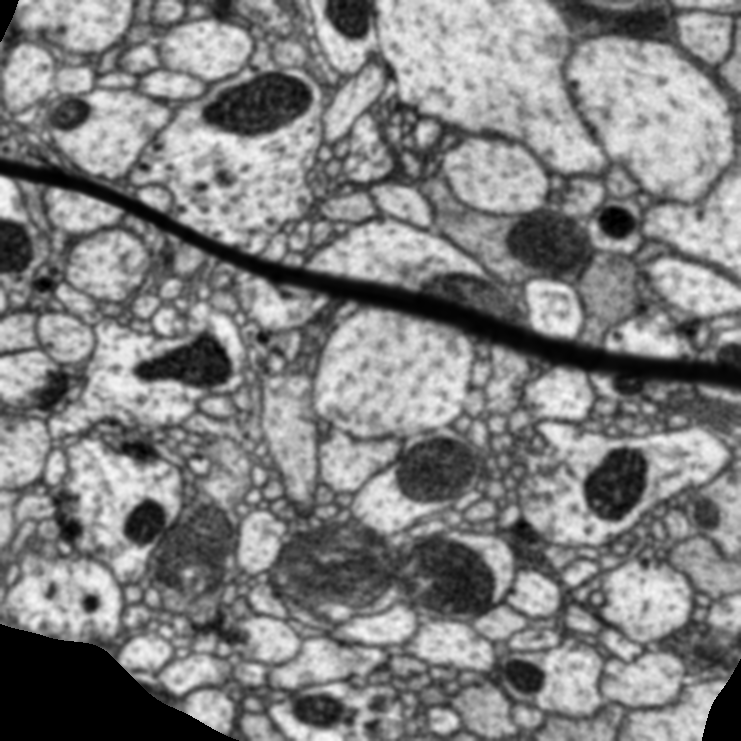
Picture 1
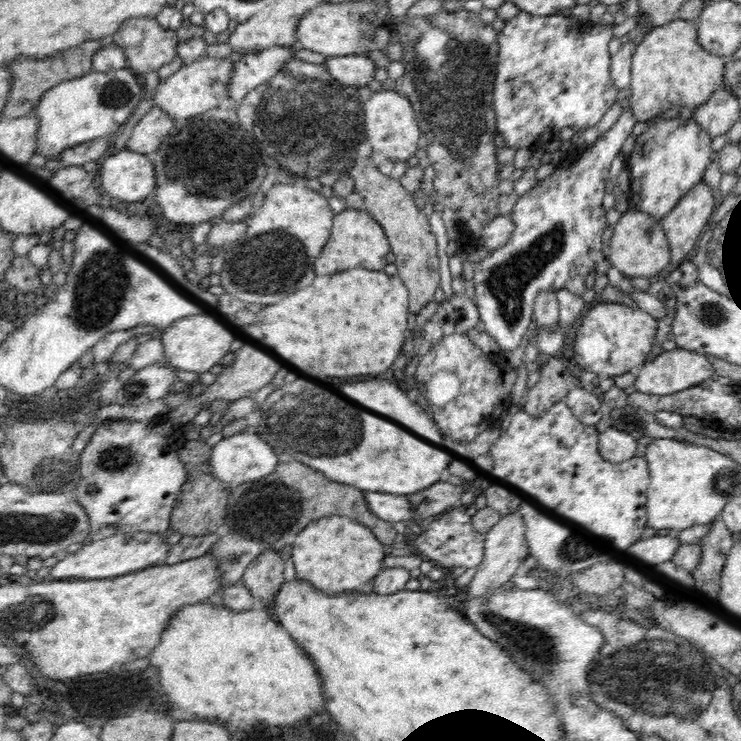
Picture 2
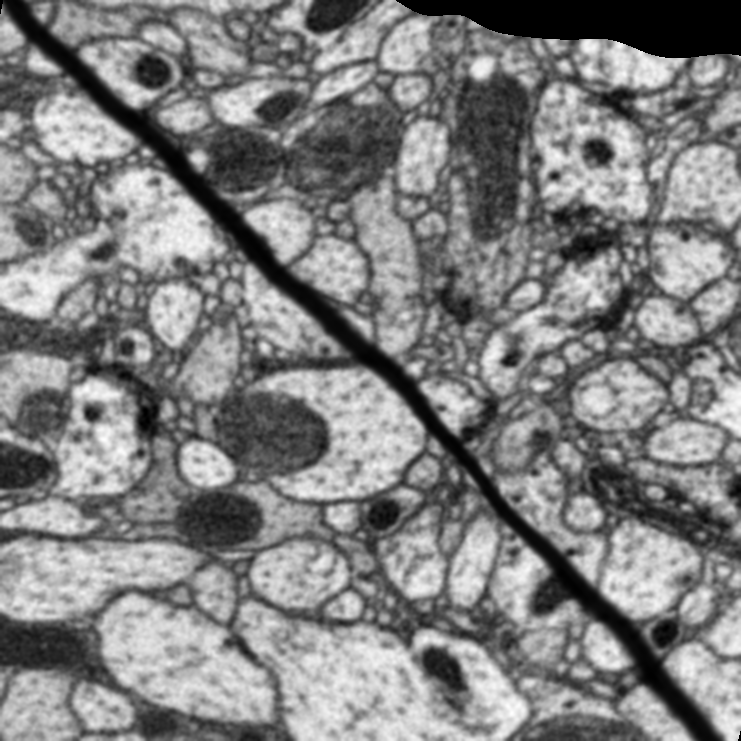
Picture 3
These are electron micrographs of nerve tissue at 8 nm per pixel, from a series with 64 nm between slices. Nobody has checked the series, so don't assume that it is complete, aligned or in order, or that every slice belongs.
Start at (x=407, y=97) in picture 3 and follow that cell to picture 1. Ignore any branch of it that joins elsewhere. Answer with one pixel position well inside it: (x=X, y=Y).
(x=261, y=598)

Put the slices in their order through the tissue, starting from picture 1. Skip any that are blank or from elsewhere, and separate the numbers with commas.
1, 2, 3

